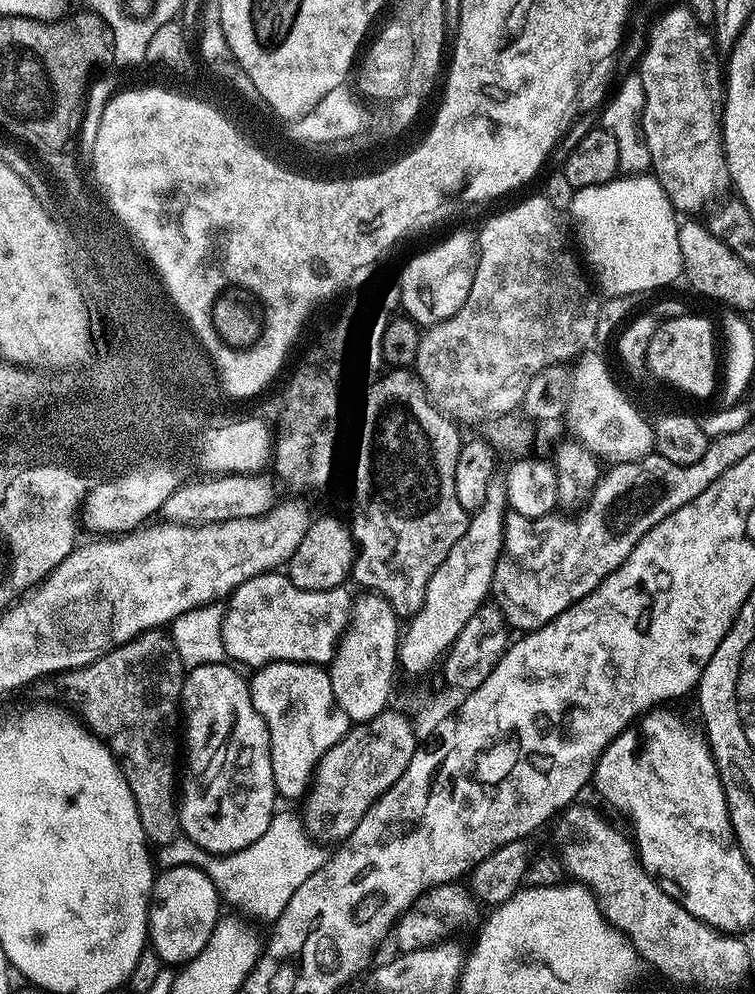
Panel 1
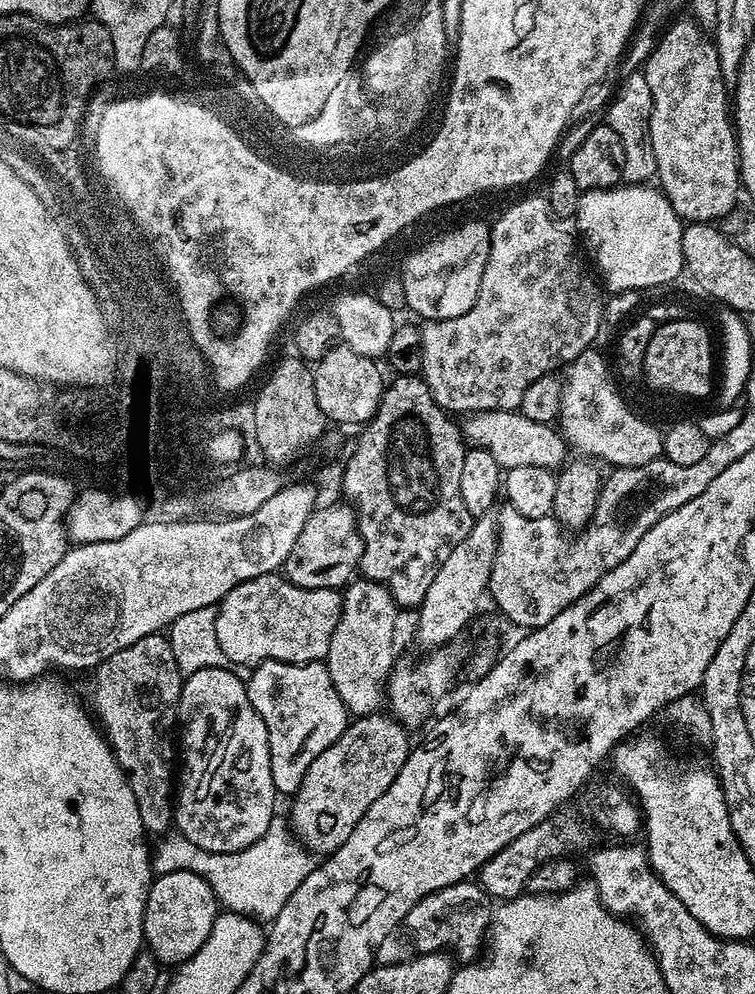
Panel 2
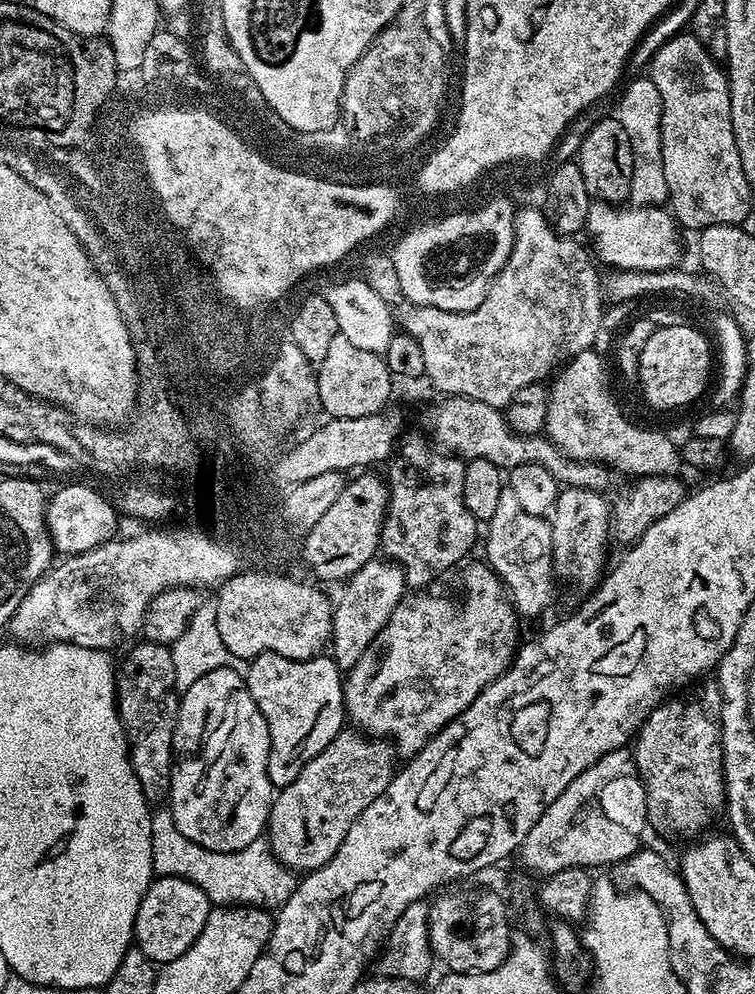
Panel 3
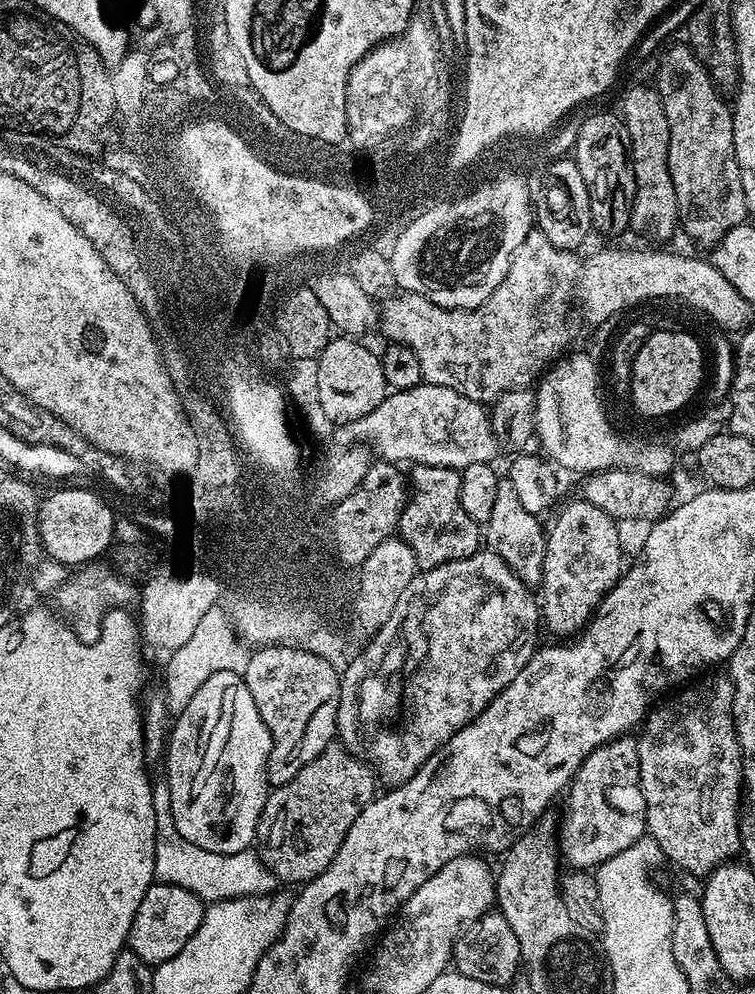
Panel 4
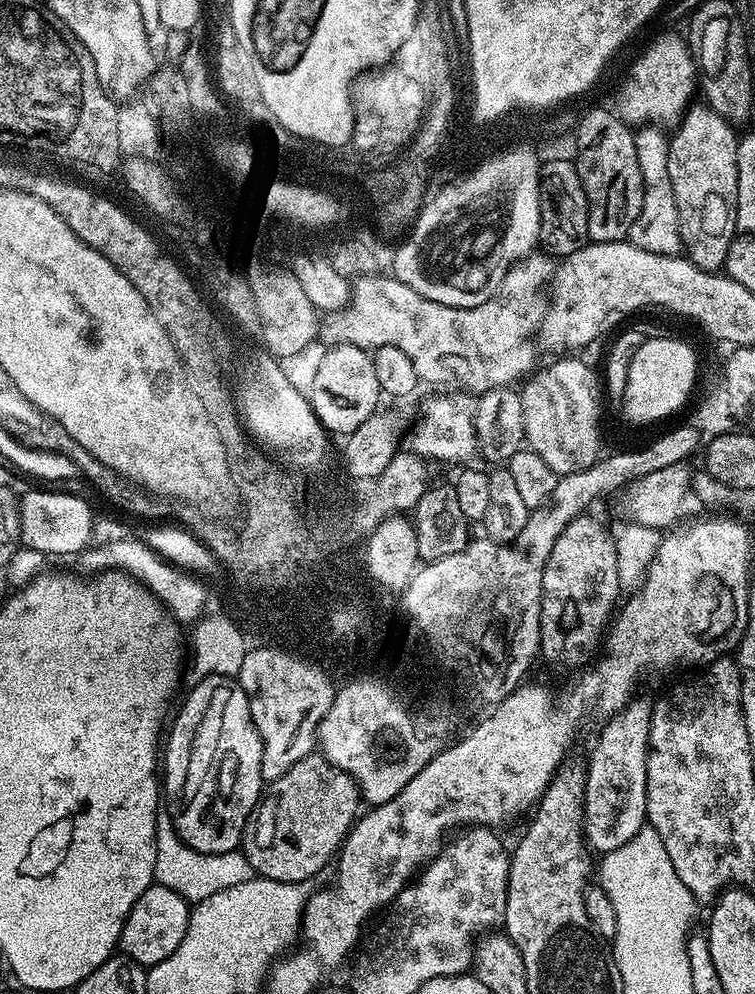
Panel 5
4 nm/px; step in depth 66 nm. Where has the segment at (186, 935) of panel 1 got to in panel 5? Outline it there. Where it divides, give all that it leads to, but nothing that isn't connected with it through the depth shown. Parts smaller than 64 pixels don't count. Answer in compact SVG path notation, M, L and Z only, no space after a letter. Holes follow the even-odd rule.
M151 883L143 894L134 902L130 914L125 918L120 935L119 951L134 962L151 966L170 958L178 950L178 942L188 929L190 904L174 890L164 885Z

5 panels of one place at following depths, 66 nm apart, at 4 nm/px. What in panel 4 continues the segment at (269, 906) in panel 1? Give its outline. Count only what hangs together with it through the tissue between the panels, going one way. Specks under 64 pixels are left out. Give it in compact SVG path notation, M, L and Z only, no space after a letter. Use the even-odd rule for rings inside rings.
M167 775L153 777L151 806L155 814L155 879L159 883L182 886L205 903L240 899L244 896L271 895L278 881L252 850L238 854L214 854L187 841L174 824L173 807L170 805L170 786Z

